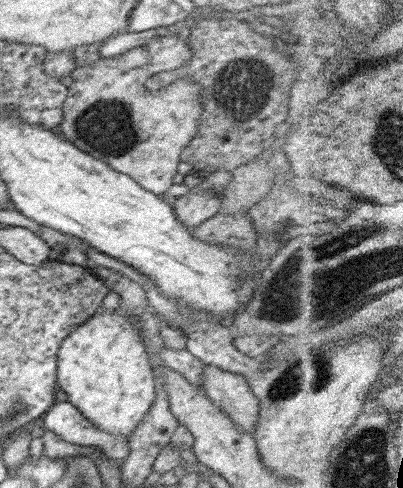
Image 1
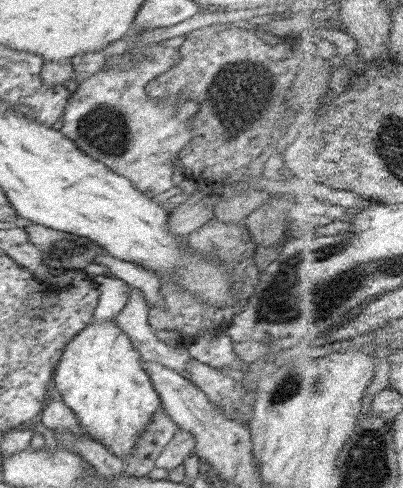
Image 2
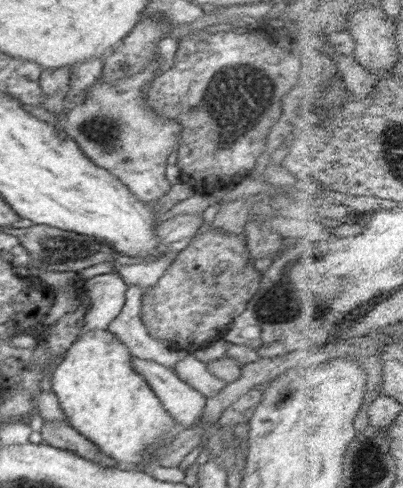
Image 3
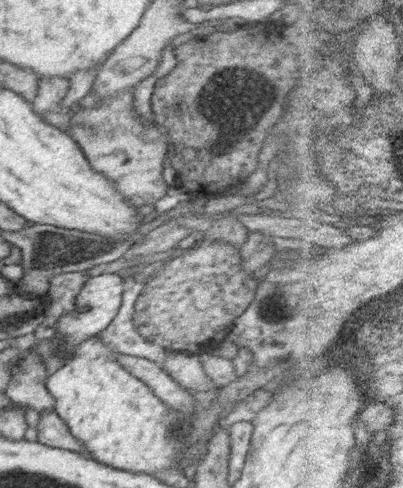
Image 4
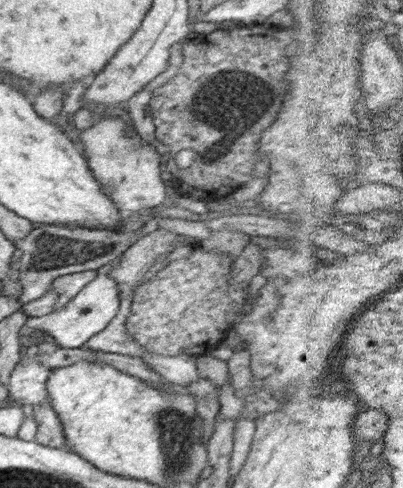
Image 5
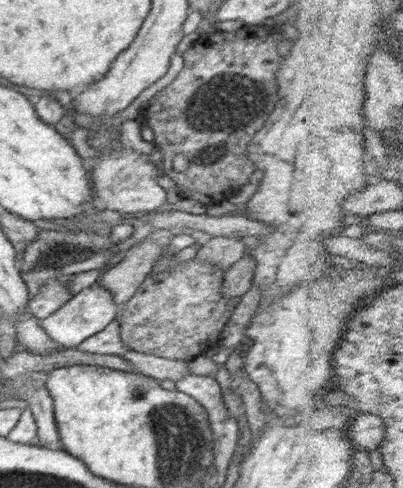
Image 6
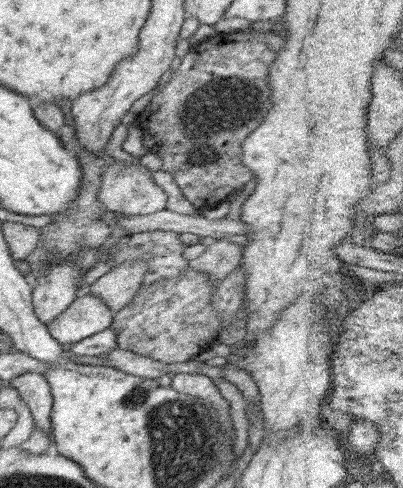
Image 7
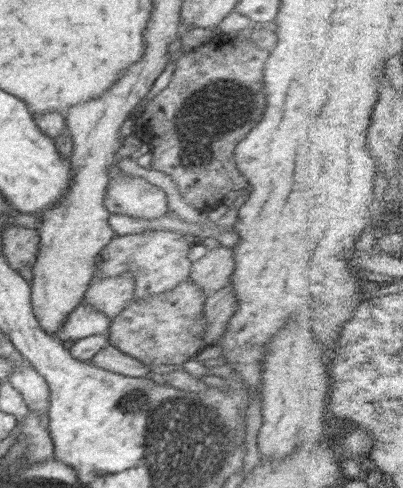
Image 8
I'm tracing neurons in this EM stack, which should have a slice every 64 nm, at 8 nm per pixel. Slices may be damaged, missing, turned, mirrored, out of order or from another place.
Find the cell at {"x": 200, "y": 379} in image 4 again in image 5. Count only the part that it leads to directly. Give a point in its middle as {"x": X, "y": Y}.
{"x": 182, "y": 371}

